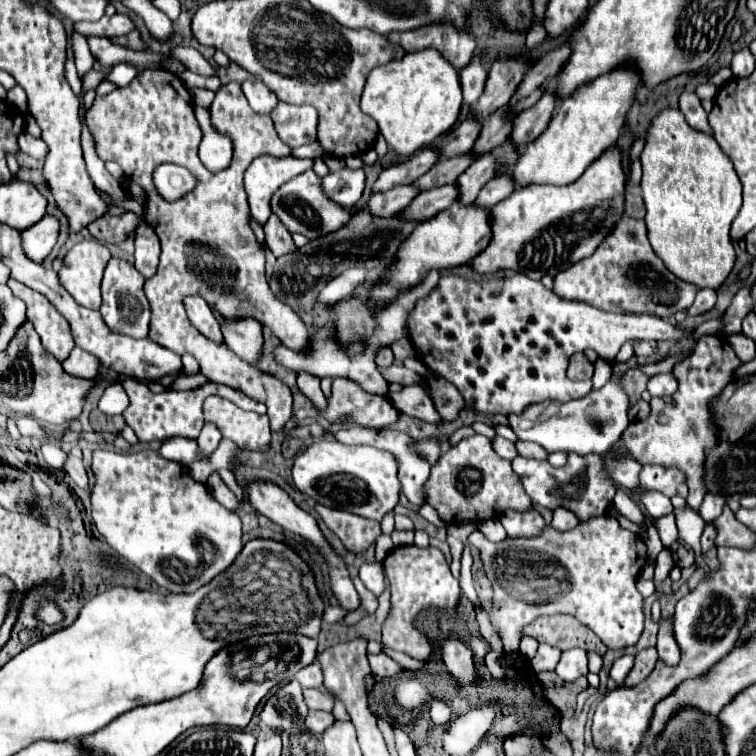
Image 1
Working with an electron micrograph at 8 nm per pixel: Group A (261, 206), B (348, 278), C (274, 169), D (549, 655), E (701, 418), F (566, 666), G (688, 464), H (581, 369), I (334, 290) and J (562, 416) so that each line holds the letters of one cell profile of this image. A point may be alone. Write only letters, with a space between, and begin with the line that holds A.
A C
B I
D
E G
F
H
J

